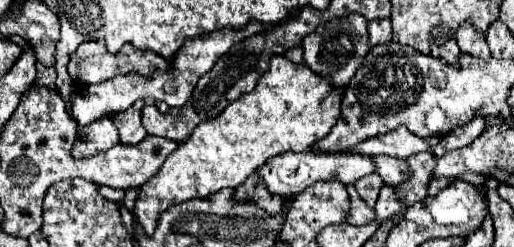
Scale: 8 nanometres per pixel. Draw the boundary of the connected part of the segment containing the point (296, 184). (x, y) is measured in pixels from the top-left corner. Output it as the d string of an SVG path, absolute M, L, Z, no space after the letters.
M284 152L284 154L270 158L256 172L258 172L258 178L264 180L270 194L296 196L318 180L338 180L342 184L354 184L358 178L370 174L372 170L374 168L372 168L370 156L354 156L354 154L324 156L324 154L314 154L314 152Z

